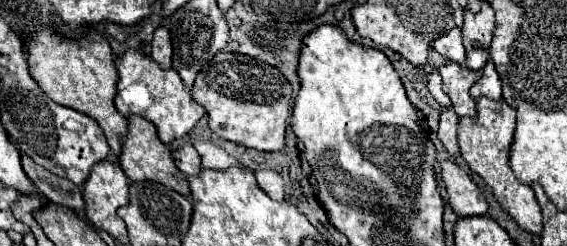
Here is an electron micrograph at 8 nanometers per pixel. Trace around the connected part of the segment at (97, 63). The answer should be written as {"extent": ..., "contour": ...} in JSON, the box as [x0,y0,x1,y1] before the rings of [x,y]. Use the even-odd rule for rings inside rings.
{"extent":[27,32,129,158],"contour":[[[93,32],[93,34],[85,34],[79,40],[65,40],[65,38],[53,38],[53,34],[37,34],[37,42],[29,46],[27,62],[33,80],[53,102],[83,112],[99,122],[101,130],[109,140],[113,156],[119,158],[121,144],[123,138],[127,136],[129,124],[127,118],[121,116],[113,104],[113,98],[117,94],[119,74],[117,74],[113,50],[105,40],[105,36]]]}

